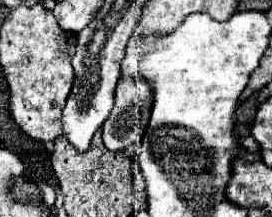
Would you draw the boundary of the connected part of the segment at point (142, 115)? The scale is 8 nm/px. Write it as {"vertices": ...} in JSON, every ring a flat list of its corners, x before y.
{"vertices":[[136,77,118,81,114,109,102,125,102,141,108,151,124,151,128,145,140,141,148,127,150,103,152,93,148,83]]}

